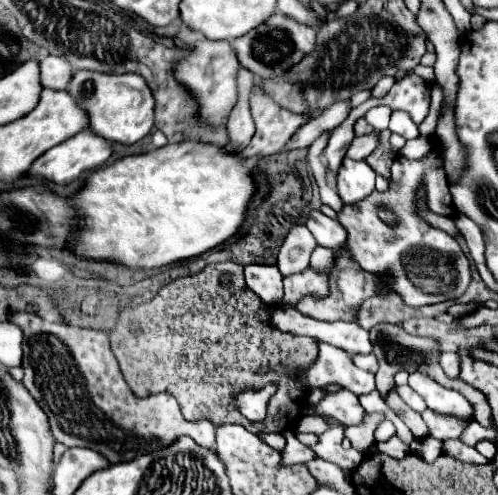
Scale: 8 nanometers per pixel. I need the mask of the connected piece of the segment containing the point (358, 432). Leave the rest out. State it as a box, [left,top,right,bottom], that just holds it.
[346,413,384,451]

